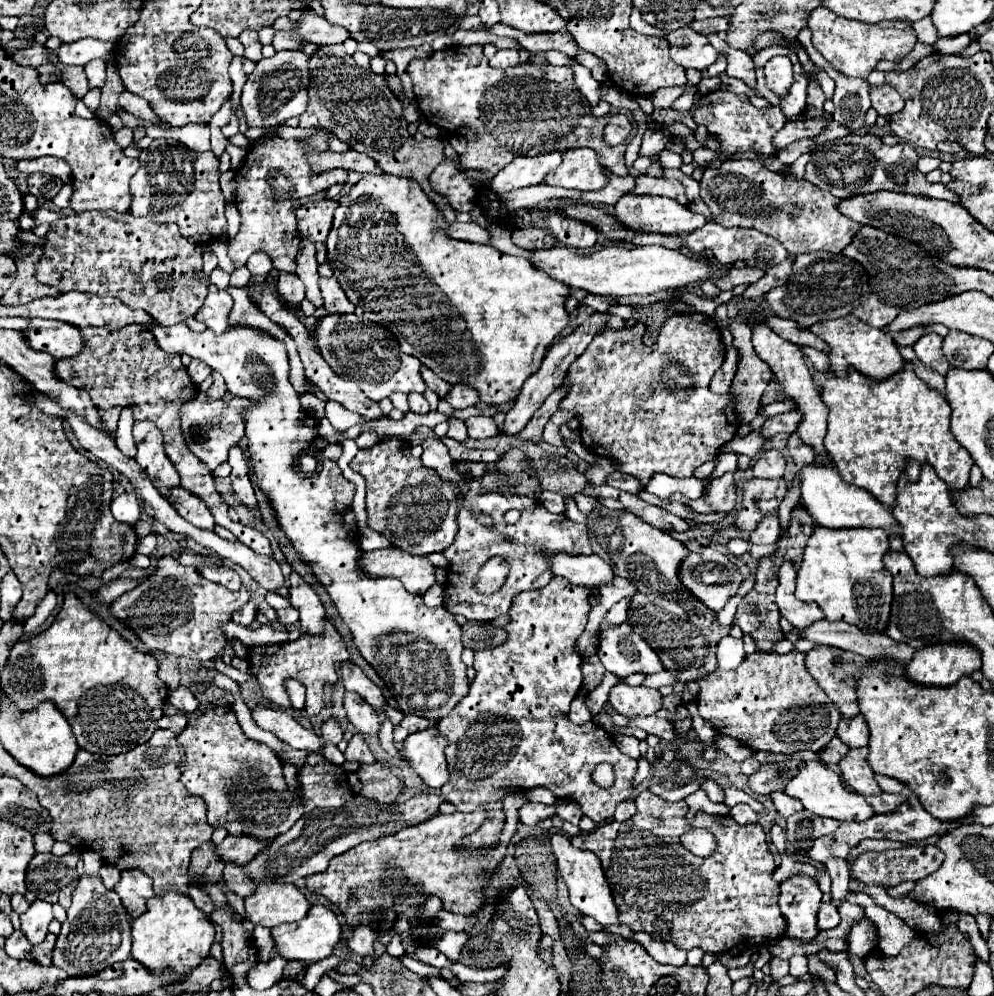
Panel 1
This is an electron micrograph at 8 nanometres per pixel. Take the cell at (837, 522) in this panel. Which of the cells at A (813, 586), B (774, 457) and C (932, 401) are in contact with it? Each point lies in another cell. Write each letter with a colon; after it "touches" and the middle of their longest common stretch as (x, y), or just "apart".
A: touches (856, 527)
B: apart
C: touches (861, 487)

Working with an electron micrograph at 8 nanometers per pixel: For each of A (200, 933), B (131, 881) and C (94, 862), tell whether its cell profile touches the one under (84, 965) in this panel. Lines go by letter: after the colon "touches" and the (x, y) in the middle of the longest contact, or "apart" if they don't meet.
A: touches (130, 938)
B: touches (122, 903)
C: touches (91, 876)

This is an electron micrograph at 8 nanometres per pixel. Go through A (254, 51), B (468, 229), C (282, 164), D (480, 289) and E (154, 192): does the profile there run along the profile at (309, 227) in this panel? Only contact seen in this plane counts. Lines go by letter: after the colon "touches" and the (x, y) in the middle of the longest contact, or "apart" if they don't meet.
A: apart
B: apart
C: touches (297, 226)
D: touches (332, 220)
E: apart

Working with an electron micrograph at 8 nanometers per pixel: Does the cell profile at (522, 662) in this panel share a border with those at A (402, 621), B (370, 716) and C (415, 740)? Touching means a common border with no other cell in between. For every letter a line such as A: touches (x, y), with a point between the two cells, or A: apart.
A: touches (457, 702)
B: apart
C: touches (444, 756)

